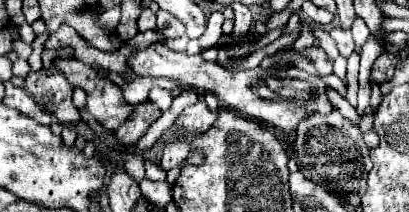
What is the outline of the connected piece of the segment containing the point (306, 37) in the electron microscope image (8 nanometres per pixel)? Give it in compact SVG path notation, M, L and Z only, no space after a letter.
M303 24L303 32L301 32L301 36L299 36L299 40L293 44L293 50L303 50L303 48L309 48L309 46L313 46L313 42L315 42L315 38L313 38L313 32L311 32L313 28L311 28L311 24Z

